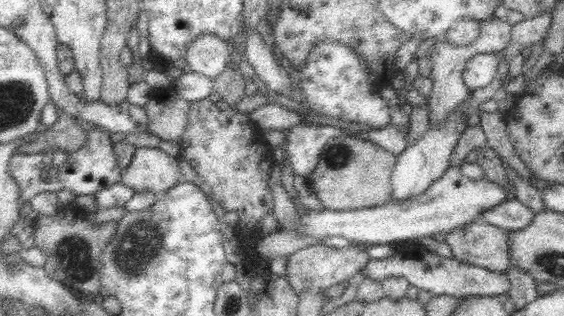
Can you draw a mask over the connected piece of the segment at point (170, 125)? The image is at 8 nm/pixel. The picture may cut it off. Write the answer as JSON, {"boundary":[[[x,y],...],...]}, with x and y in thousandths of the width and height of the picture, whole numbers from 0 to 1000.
{"boundary":[[[301,291],[287,310],[268,304],[255,339],[264,418],[287,443],[319,449],[333,399],[337,332],[339,326],[330,323],[316,297],[301,304]]]}

